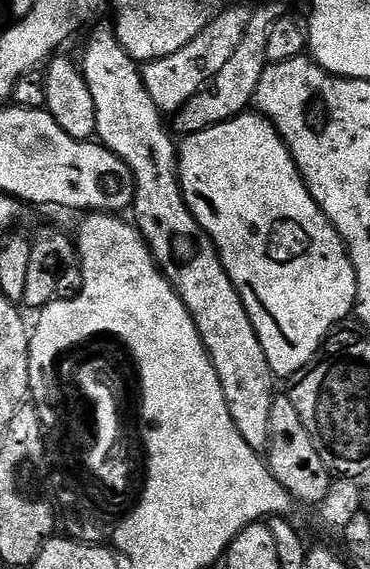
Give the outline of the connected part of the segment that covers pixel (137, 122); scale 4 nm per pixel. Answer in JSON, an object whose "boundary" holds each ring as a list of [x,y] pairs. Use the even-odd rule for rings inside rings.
{"boundary":[[[114,30],[99,31],[88,41],[87,48],[83,51],[81,70],[89,85],[89,93],[93,93],[93,105],[97,109],[95,135],[98,142],[110,149],[118,159],[125,161],[125,165],[131,170],[135,182],[133,221],[143,235],[143,240],[146,241],[155,264],[159,266],[164,277],[171,282],[172,289],[177,293],[177,297],[181,297],[185,309],[197,325],[207,355],[211,358],[213,369],[221,381],[221,389],[229,405],[229,417],[233,417],[233,425],[237,425],[237,433],[245,437],[245,441],[254,451],[266,452],[269,441],[269,409],[277,394],[275,388],[277,379],[271,373],[271,366],[265,357],[265,349],[261,349],[261,341],[253,329],[253,321],[249,321],[249,313],[229,273],[223,267],[223,262],[219,260],[219,251],[193,217],[189,205],[185,205],[177,172],[177,143],[169,134],[168,126],[166,129],[163,125],[164,112],[159,110],[153,97],[149,97],[149,91],[145,89],[143,75],[136,60],[132,59],[131,54],[116,39]]]}

